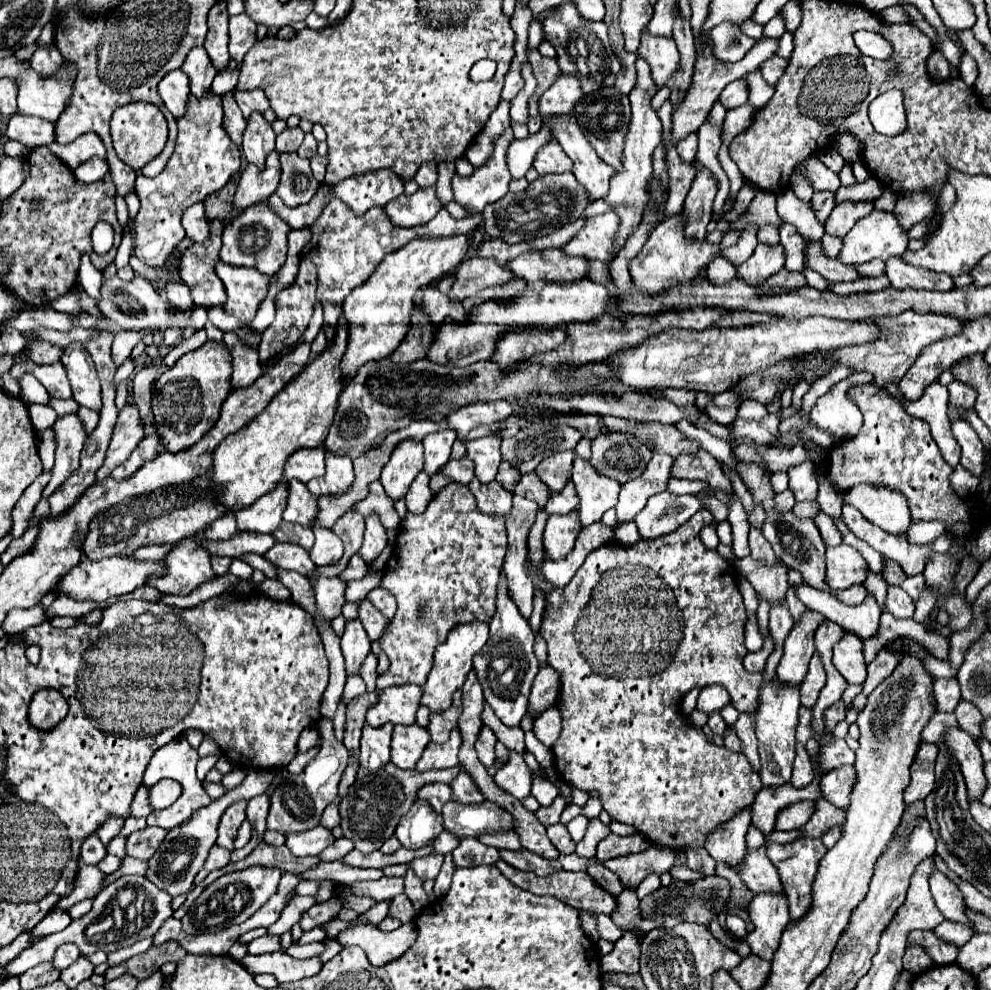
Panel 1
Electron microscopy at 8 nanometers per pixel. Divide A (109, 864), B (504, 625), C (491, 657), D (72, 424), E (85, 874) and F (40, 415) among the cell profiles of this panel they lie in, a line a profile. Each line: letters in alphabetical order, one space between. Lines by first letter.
A
B C
D
E
F

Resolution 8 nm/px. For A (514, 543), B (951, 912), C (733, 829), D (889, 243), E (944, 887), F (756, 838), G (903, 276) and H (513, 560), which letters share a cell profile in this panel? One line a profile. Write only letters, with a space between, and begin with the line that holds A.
A H
B E
C
D
F
G

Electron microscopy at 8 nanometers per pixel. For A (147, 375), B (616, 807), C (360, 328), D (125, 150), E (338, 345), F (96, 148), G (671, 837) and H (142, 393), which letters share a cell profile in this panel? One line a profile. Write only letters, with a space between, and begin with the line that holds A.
A H
B G
C
D
E
F

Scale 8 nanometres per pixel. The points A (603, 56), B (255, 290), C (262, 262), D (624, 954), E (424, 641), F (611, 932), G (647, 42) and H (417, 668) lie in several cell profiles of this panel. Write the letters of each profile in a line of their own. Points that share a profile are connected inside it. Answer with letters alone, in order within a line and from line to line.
A
B
C
D
E H
F
G

